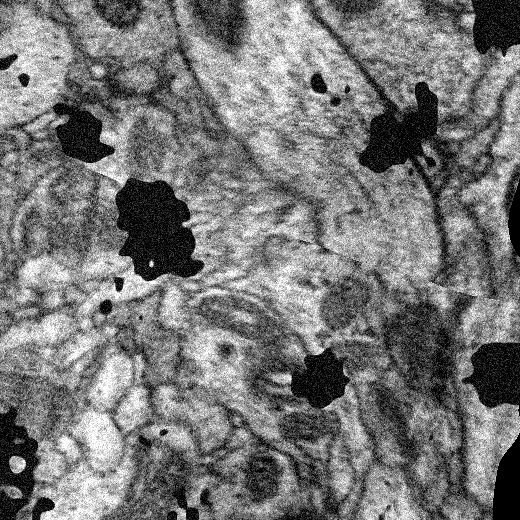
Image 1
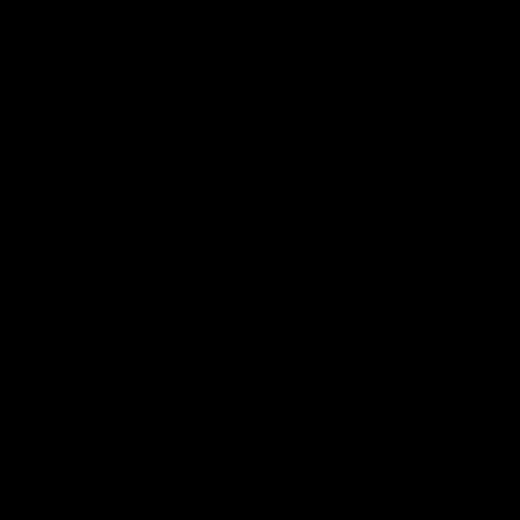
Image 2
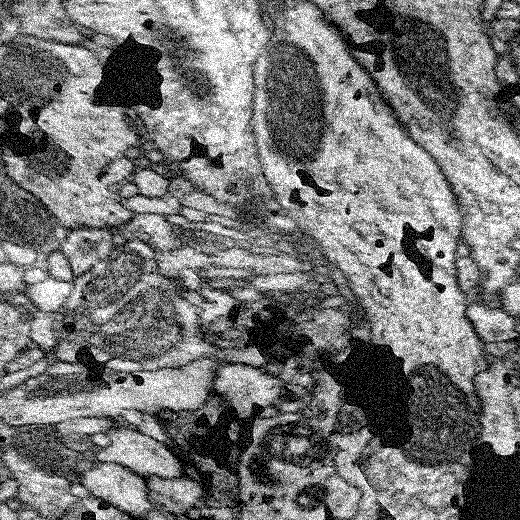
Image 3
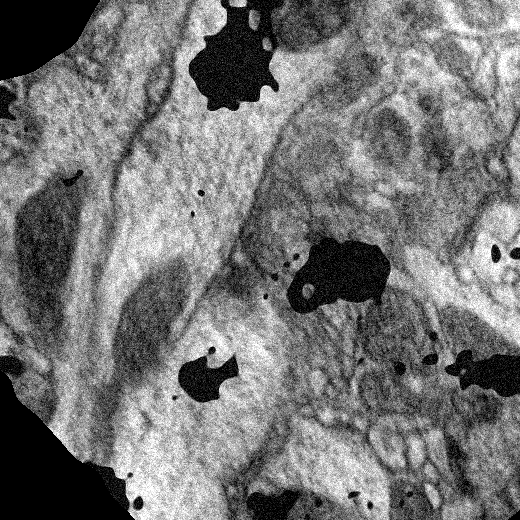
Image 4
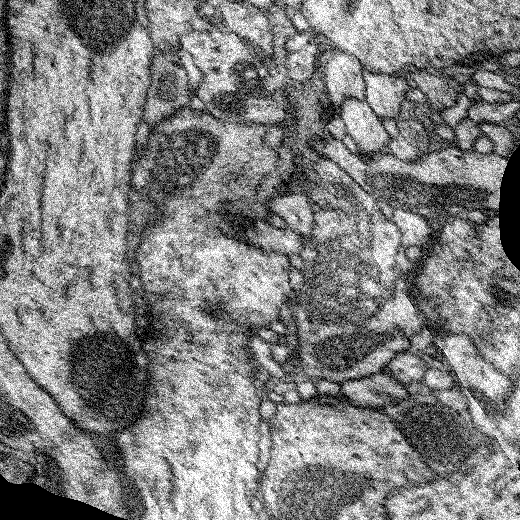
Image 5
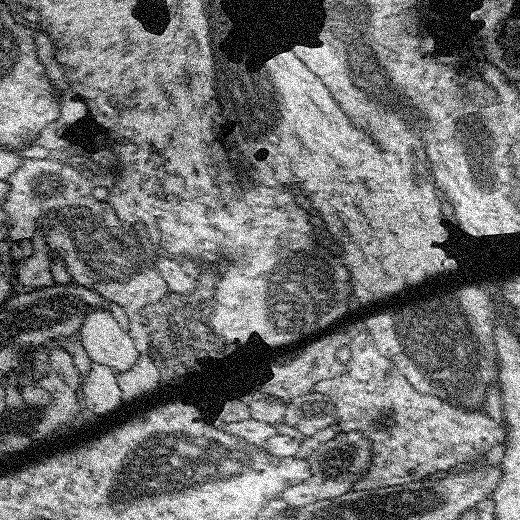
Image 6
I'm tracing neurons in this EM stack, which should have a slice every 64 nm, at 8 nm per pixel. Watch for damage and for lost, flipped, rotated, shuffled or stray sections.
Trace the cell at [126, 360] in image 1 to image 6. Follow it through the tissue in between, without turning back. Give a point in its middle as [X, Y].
[106, 343]

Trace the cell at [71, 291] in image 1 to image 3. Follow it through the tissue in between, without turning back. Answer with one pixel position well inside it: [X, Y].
[60, 369]

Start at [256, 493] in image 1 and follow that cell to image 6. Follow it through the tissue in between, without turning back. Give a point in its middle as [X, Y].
[279, 446]

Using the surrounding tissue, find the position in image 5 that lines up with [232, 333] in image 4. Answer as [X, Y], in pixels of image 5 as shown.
[196, 362]

